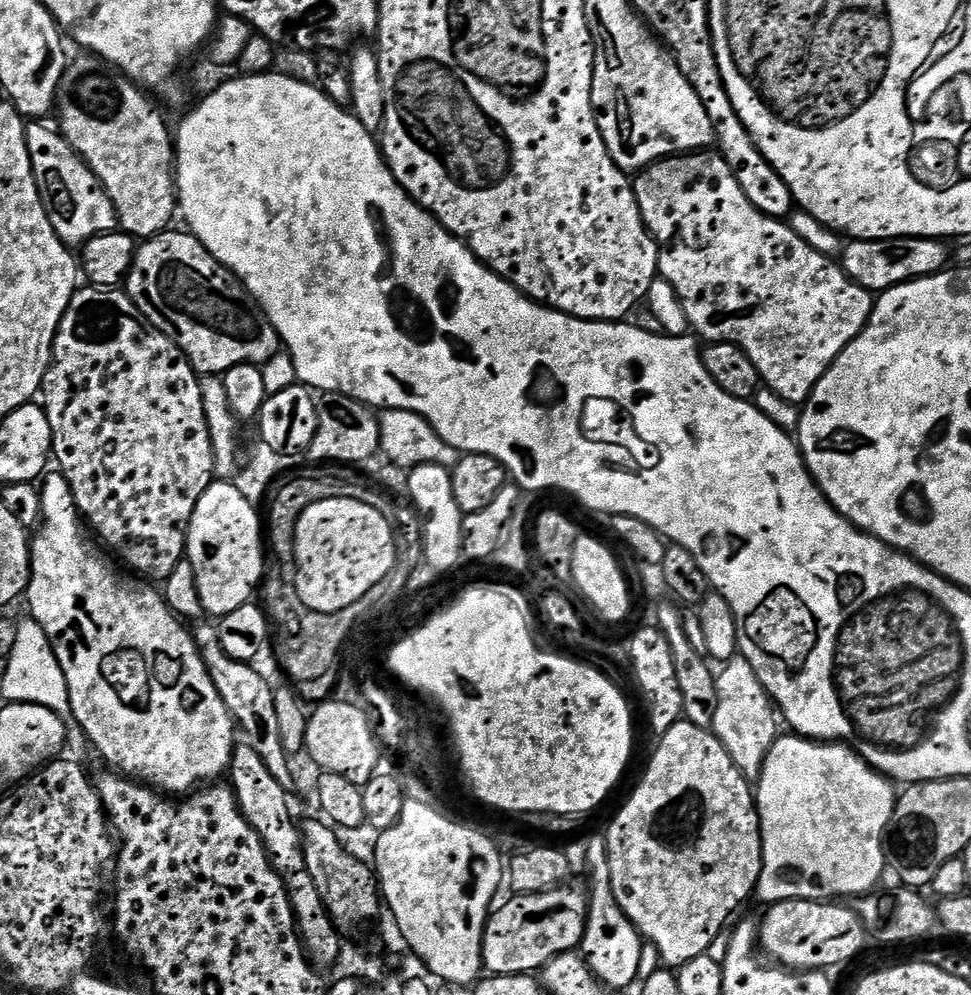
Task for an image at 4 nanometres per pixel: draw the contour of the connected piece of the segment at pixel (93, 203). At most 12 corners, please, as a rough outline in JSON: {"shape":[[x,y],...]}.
{"shape":[[47,123],[27,125],[46,214],[69,246],[117,231],[102,182]]}

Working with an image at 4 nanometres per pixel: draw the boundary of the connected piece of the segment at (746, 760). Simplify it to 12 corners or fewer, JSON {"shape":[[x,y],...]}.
{"shape":[[720,672],[712,728],[749,782],[778,716],[755,676]]}

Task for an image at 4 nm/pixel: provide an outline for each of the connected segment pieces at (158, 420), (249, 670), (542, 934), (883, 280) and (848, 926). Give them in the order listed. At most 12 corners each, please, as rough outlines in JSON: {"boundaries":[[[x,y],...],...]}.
{"boundaries":[[[84,286],[42,389],[81,517],[152,582],[216,459],[201,377]],[[216,624],[194,639],[218,694],[270,774],[291,785],[273,685],[222,650]],[[513,895],[489,915],[485,973],[536,974],[583,945],[588,897]],[[935,237],[852,240],[840,265],[873,294],[943,271]],[[784,900],[758,924],[769,961],[832,970],[864,948],[840,902]]]}

